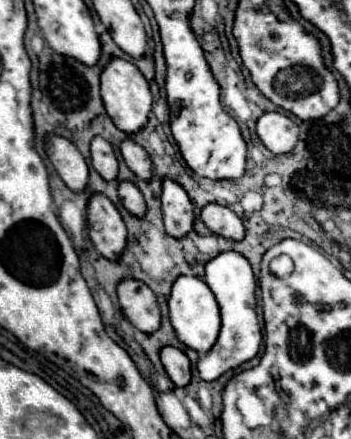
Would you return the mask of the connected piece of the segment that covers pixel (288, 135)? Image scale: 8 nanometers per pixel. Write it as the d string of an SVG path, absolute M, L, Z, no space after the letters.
M266 112L256 124L256 132L272 154L288 154L298 142L296 122L280 112Z

